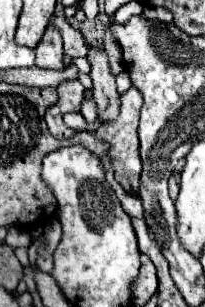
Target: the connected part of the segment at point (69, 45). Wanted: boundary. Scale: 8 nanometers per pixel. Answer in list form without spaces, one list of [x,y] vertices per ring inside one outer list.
[[[51,17],[51,23],[63,37],[65,55],[69,55],[69,57],[85,57],[87,55],[87,43],[77,29],[73,29],[69,23],[65,23],[63,19],[57,19],[57,17]]]

